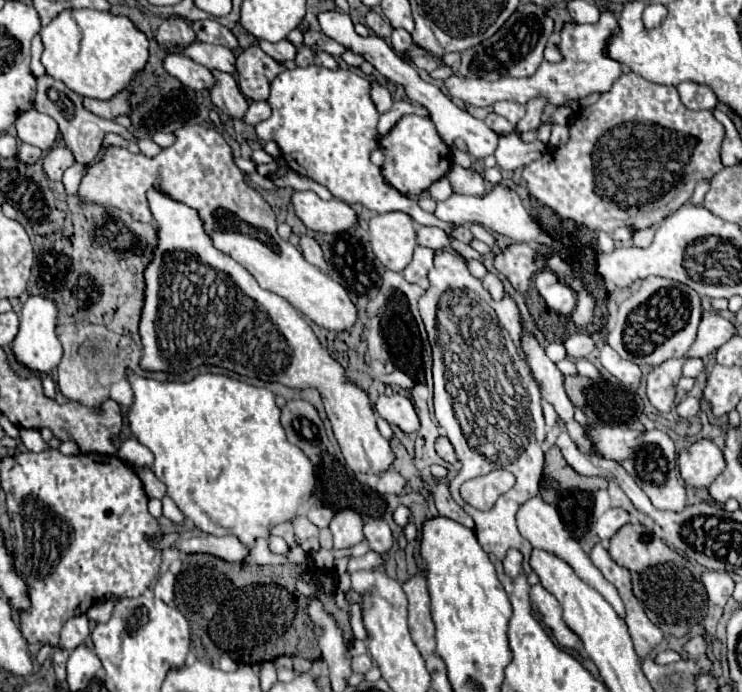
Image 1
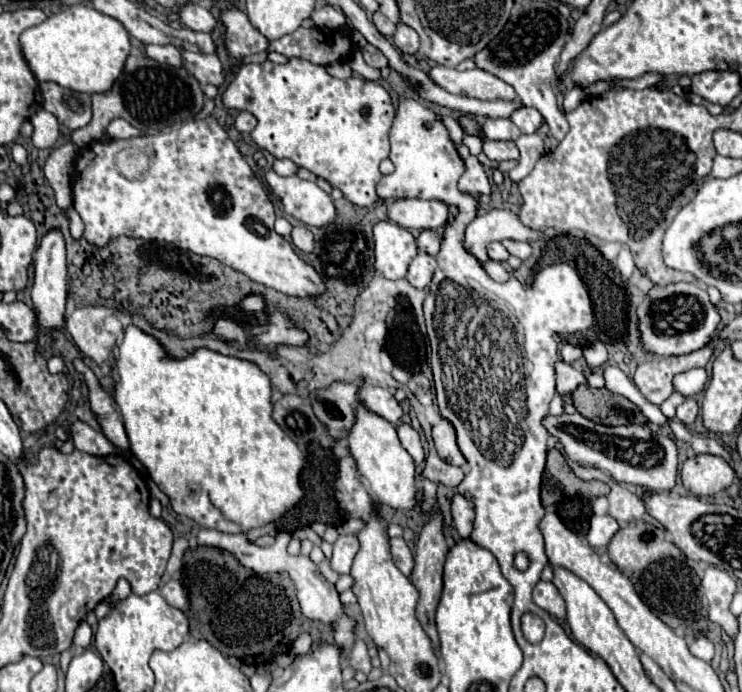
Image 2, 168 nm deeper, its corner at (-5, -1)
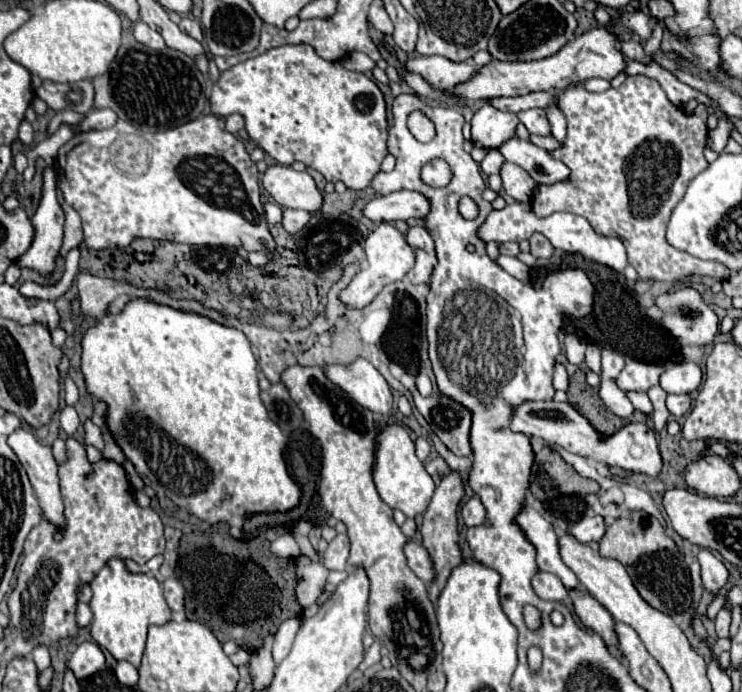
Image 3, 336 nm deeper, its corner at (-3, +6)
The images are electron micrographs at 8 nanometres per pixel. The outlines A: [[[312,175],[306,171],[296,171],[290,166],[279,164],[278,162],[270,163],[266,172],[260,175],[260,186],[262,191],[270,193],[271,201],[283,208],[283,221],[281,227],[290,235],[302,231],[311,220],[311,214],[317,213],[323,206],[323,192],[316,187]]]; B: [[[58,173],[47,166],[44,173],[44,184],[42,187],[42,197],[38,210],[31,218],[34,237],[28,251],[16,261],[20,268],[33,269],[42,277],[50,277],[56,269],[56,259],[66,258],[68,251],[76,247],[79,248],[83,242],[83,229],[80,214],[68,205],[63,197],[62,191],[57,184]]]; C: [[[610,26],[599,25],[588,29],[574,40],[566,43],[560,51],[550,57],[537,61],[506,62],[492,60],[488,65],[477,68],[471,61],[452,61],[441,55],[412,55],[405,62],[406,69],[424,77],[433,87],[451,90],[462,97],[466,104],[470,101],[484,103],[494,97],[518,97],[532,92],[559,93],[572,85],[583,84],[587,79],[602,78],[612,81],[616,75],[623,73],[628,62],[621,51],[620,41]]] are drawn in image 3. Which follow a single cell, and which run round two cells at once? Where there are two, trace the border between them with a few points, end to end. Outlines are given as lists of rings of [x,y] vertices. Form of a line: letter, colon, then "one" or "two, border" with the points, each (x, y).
A: two, border (283, 208), (302, 209), (310, 214)
B: two, border (58, 185), (55, 188), (56, 198), (64, 215), (59, 255)
C: two, border (479, 68), (468, 80), (456, 85), (451, 90)

